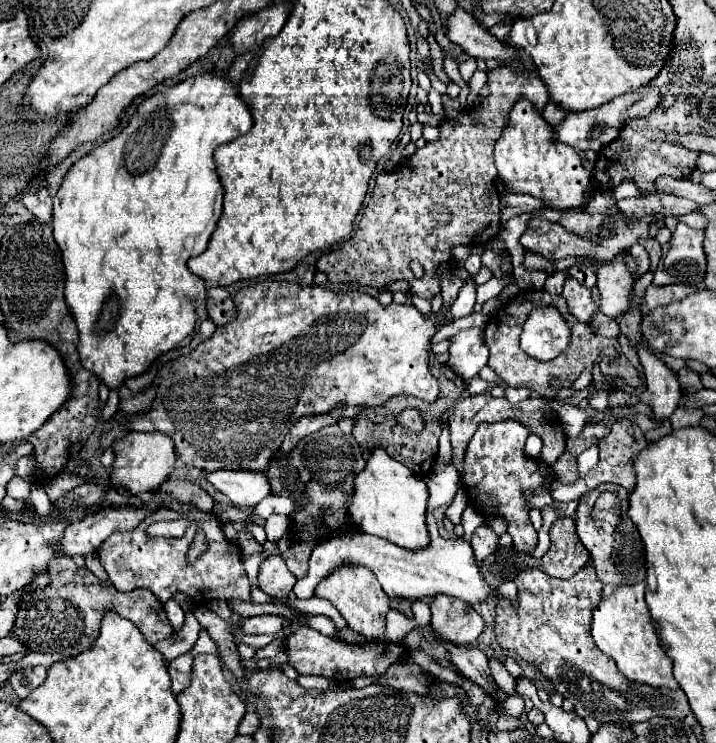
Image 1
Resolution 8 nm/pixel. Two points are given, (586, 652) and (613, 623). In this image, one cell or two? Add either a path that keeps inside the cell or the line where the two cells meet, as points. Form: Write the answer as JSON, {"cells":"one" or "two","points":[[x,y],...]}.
{"cells":"two","points":[[601,598],[600,603],[594,608],[592,614],[591,635],[597,649],[600,649],[601,653],[612,658],[618,665],[618,670],[622,673]]}

